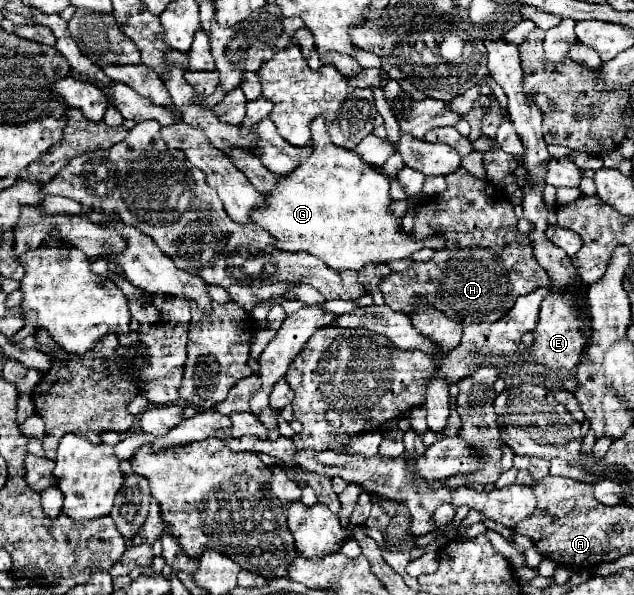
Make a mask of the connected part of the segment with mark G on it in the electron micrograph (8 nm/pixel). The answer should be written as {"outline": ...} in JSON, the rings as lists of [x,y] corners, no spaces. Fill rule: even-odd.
{"outline":[[[316,117],[310,127],[312,155],[266,195],[266,209],[252,213],[252,219],[278,239],[278,247],[292,253],[312,253],[338,271],[362,271],[368,263],[404,259],[422,247],[446,247],[444,235],[416,239],[398,225],[400,219],[390,211],[394,203],[390,197],[390,175],[368,165],[356,151],[334,145],[322,117]]]}

